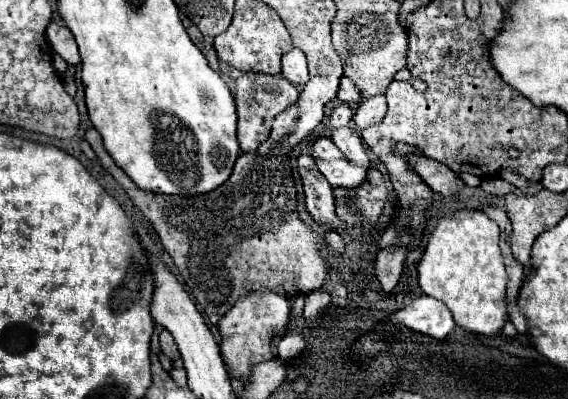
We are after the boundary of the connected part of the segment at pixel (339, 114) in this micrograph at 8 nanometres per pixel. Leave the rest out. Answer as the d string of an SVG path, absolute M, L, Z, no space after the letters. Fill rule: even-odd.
M341 104L335 106L331 112L331 128L341 128L341 126L349 126L353 118L353 108L349 104Z

